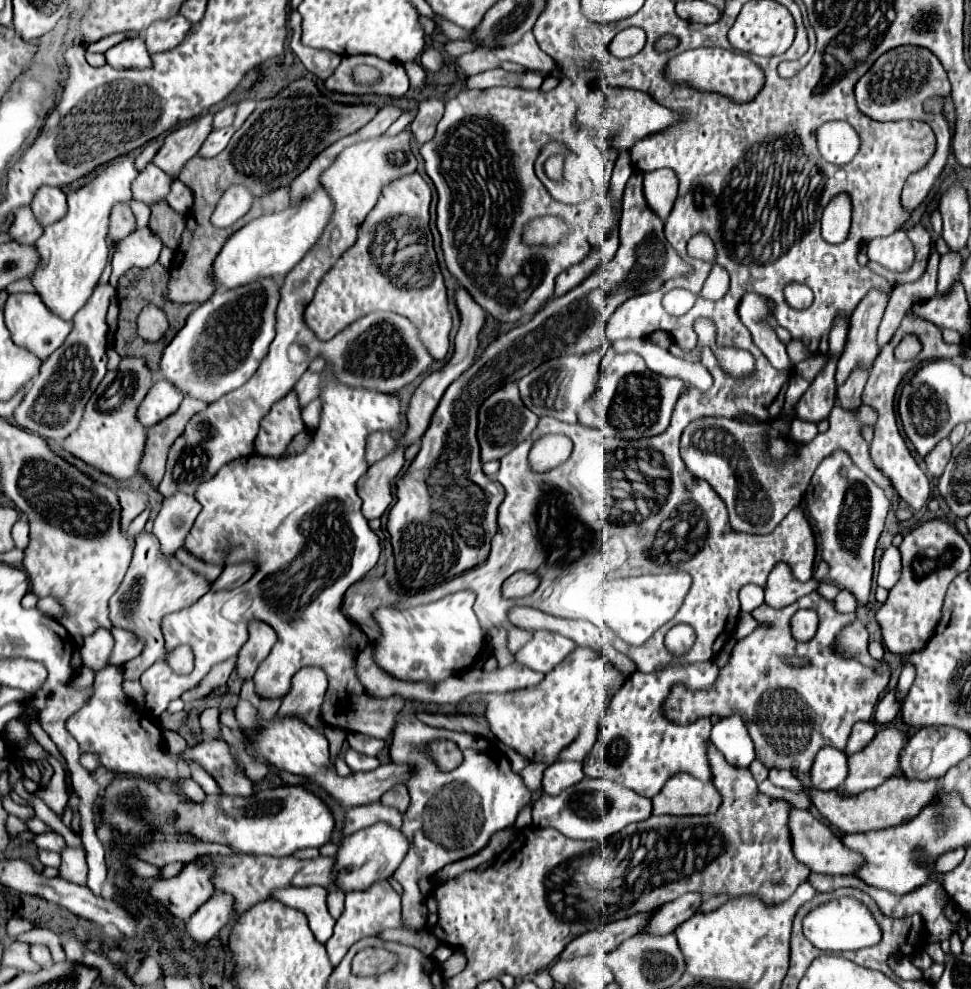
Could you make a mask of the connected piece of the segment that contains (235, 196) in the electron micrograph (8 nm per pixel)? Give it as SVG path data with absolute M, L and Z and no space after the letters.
M231 185L217 203L217 209L211 215L211 223L215 227L229 227L251 209L251 203L253 195L249 193L247 187Z

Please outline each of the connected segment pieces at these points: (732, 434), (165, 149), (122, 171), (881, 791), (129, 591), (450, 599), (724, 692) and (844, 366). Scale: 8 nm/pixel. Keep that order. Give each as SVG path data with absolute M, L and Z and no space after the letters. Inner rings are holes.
M835 405L828 417L829 429L825 433L819 433L811 443L793 443L795 451L787 457L783 457L781 463L775 463L773 459L763 459L763 447L767 439L767 425L759 423L739 423L723 417L703 417L697 421L691 421L683 435L681 435L681 457L687 469L697 477L707 481L713 491L725 501L729 509L729 521L735 531L751 533L751 535L767 535L771 533L785 517L787 513L801 503L801 497L811 481L811 475L815 473L821 459L831 455L837 449L845 449L853 461L861 461L855 465L861 465L861 471L873 479L879 487L885 491L893 491L885 475L873 467L869 459L869 445L861 439L861 427L873 425L877 419L877 413L861 405L857 411L849 413L839 405Z
M207 113L207 115L201 115L193 121L189 121L187 125L181 125L179 129L173 129L165 137L161 149L155 153L151 163L175 179L179 175L179 171L183 169L183 165L193 155L197 155L201 143L211 133L211 129L209 129L211 121L213 121L213 113Z
M123 155L103 165L91 183L83 185L75 193L67 193L67 215L61 221L45 227L43 235L37 239L35 249L39 253L39 267L35 269L31 283L47 309L57 313L57 317L71 321L91 297L93 287L97 285L109 259L107 225L111 207L115 203L131 201L131 181L135 177L137 171L133 167L133 155Z
M889 777L883 785L877 789L869 789L859 793L857 797L839 797L835 791L817 791L811 789L811 797L819 813L841 833L867 833L867 831L879 831L885 827L895 827L905 821L911 821L921 807L933 801L937 793L937 781L913 781L899 777Z
M151 533L137 535L137 545L133 551L131 565L125 573L125 579L117 593L109 601L109 619L113 627L129 629L129 633L135 633L137 637L145 637L145 649L139 653L139 657L127 661L123 665L123 677L125 679L139 679L145 669L149 669L155 661L163 659L167 661L175 673L187 675L193 671L193 651L189 645L175 647L173 651L165 649L165 639L161 633L161 619L169 613L181 611L185 607L191 607L197 603L207 591L211 589L211 583L181 565L175 557L165 557L159 551L159 541Z
M467 589L413 609L379 609L375 621L383 635L375 643L375 661L393 677L409 681L443 681L461 673L485 647L485 633L477 621L473 603L475 593Z
M809 593L783 609L773 609L763 603L751 615L757 619L759 627L745 639L737 641L729 665L719 669L713 689L703 691L675 685L673 693L669 693L669 701L665 701L665 717L679 725L687 725L697 717L711 719L741 715L755 743L757 759L767 769L775 767L807 773L813 765L813 757L825 745L835 749L847 745L843 749L847 755L865 749L877 733L871 717L887 691L891 669L887 661L881 661L877 667L865 667L855 659L841 659L833 653L837 633L855 619L855 613L837 613L833 601ZM799 609L813 609L819 615L817 635L807 643L795 641L789 631L789 619ZM783 657L807 657L811 665L793 669L781 661Z
M871 291L857 305L855 313L851 315L845 349L837 363L835 379L838 384L845 383L847 377L851 375L851 371L855 371L855 369L865 369L865 371L871 369L871 365L879 353L875 337L877 337L877 327L881 323L887 299L889 297L885 293Z

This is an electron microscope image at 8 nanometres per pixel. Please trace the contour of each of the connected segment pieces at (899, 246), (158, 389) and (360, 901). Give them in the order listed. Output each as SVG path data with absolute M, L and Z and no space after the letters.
M901 229L901 231L895 231L893 235L875 237L873 241L869 241L867 257L869 261L877 262L897 272L903 272L912 266L915 251L907 233Z
M159 377L153 387L149 389L147 397L141 401L139 409L137 409L137 419L141 421L141 425L155 425L159 421L163 421L165 417L169 417L171 413L175 413L175 409L179 409L183 401L183 393L169 383L167 379Z
M377 881L375 885L371 885L365 891L347 893L345 909L335 923L335 931L331 939L325 943L331 965L335 967L343 959L343 955L349 951L349 947L357 943L359 939L377 935L385 929L399 929L399 927L401 927L401 895L389 885L389 881Z

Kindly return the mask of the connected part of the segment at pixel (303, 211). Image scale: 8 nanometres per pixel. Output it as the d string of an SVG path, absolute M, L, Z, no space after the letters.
M319 187L311 197L307 197L301 205L289 205L283 213L263 215L243 229L233 233L213 263L211 281L215 291L227 291L249 281L257 281L259 277L273 277L283 279L291 267L295 267L303 255L315 245L319 235L323 233L325 225L329 223L333 213L331 197Z

